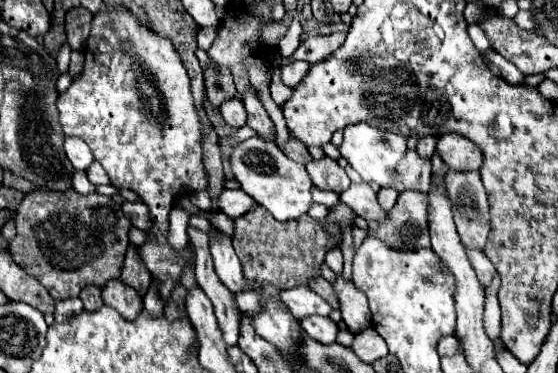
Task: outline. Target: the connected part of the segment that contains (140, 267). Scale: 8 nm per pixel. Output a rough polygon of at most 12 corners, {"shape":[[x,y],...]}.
{"shape":[[130,248],[120,282],[144,296],[150,288],[150,272]]}

